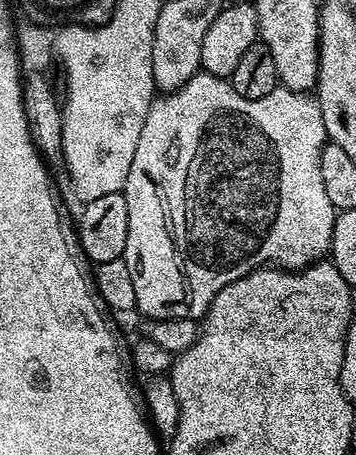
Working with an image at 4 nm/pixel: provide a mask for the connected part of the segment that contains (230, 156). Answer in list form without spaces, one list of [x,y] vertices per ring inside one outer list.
[[[204,70],[196,72],[183,87],[176,92],[161,94],[154,99],[147,122],[143,122],[143,134],[139,134],[139,146],[135,146],[135,158],[131,171],[127,173],[124,186],[127,198],[127,246],[123,259],[135,285],[136,311],[152,320],[193,319],[200,321],[211,306],[215,294],[231,282],[243,278],[256,268],[276,266],[286,270],[308,268],[326,259],[333,243],[333,221],[335,210],[327,190],[323,186],[323,174],[319,170],[321,151],[327,143],[323,114],[316,99],[301,90],[279,86],[263,98],[248,100],[243,98],[228,79],[212,76]]]

